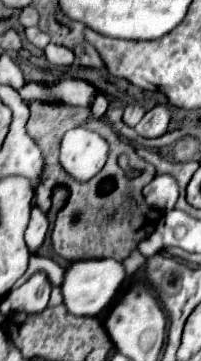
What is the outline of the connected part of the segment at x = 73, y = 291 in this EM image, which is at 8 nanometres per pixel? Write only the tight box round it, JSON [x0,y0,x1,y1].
[61,258,125,316]

